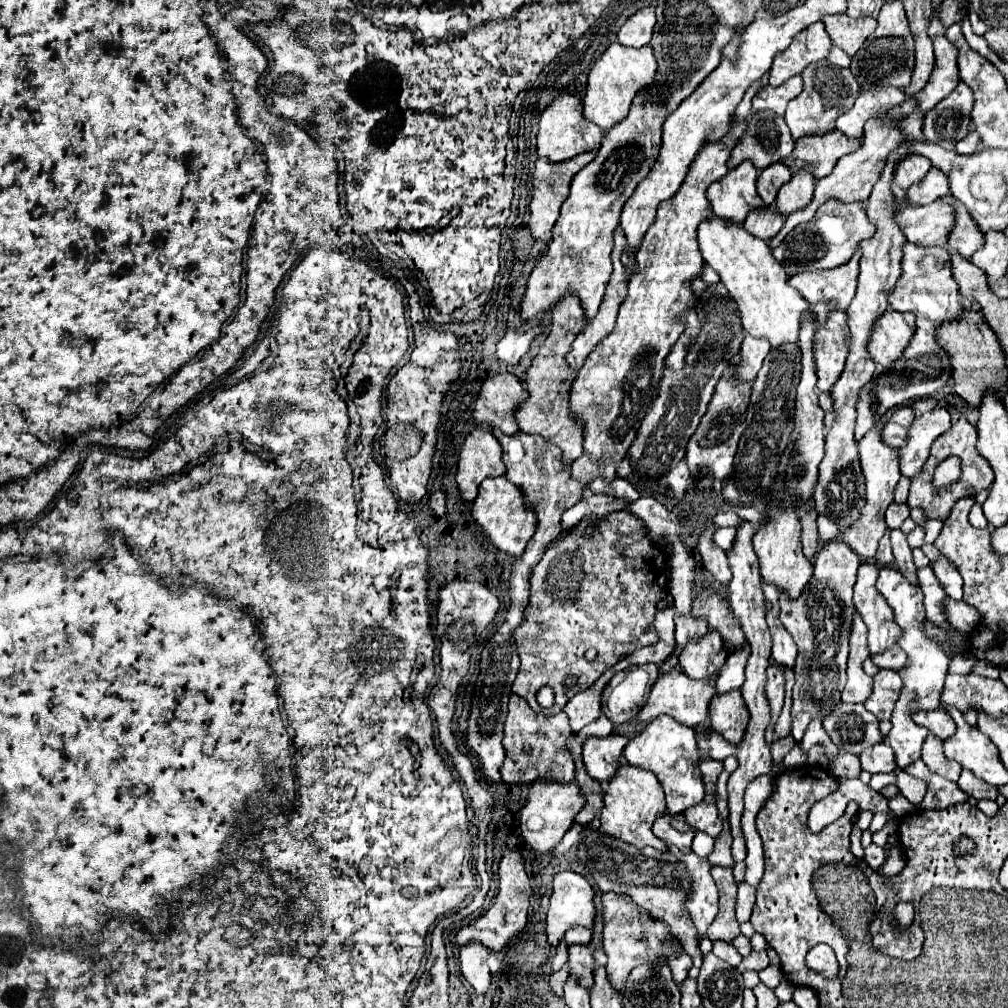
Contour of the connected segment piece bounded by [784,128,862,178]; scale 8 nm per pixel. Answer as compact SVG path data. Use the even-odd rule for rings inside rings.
M838 128L826 134L802 136L796 140L796 148L784 160L784 164L790 166L792 172L798 172L804 168L812 172L816 178L822 178L834 170L840 156L858 150L860 144L862 144L862 138L850 138Z

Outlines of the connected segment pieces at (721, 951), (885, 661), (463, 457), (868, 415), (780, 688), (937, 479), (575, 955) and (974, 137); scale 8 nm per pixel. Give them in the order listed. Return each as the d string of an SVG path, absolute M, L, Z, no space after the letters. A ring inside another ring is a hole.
M714 942L712 952L714 952L718 958L726 960L728 964L732 964L734 968L742 962L742 956L738 956L738 952L734 950L734 944L732 944L732 942Z
M898 646L898 648L890 648L890 652L886 652L882 656L874 656L872 662L878 668L892 668L892 670L900 672L908 664L908 654Z
M474 428L458 456L456 484L462 500L472 502L478 494L478 486L486 478L504 476L506 468L502 462L502 446L488 428Z
M872 382L866 384L866 388L862 388L862 396L858 398L858 420L856 420L856 440L860 440L874 424L874 414L870 412L870 392Z
M770 666L766 670L766 698L770 702L770 710L772 710L772 720L770 726L766 728L766 742L772 744L774 742L774 724L780 716L782 704L784 704L784 676L782 670L776 666Z
M946 458L942 460L934 470L932 484L938 490L944 490L950 484L956 484L960 480L960 458Z
M568 946L568 966L572 980L576 980L584 988L592 986L594 958L586 946Z
M972 130L972 132L968 132L968 136L966 136L966 138L962 138L956 146L958 146L958 148L956 148L956 152L958 152L960 156L976 152L976 150L978 150L978 134L976 134L974 130Z

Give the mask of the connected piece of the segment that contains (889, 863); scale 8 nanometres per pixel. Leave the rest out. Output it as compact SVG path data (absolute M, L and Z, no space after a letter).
M896 846L896 848L892 850L890 858L882 864L880 872L882 872L882 876L896 876L904 866L906 866L906 860L904 860L904 856L902 856L902 850Z

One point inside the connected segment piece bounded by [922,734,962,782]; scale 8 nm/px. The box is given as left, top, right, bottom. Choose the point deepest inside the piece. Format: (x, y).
(932, 754)

